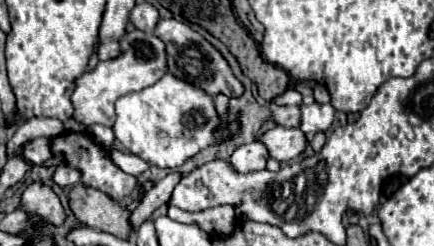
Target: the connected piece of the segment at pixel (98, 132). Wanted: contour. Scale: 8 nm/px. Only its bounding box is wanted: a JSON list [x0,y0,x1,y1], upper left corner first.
[89,124,113,144]

